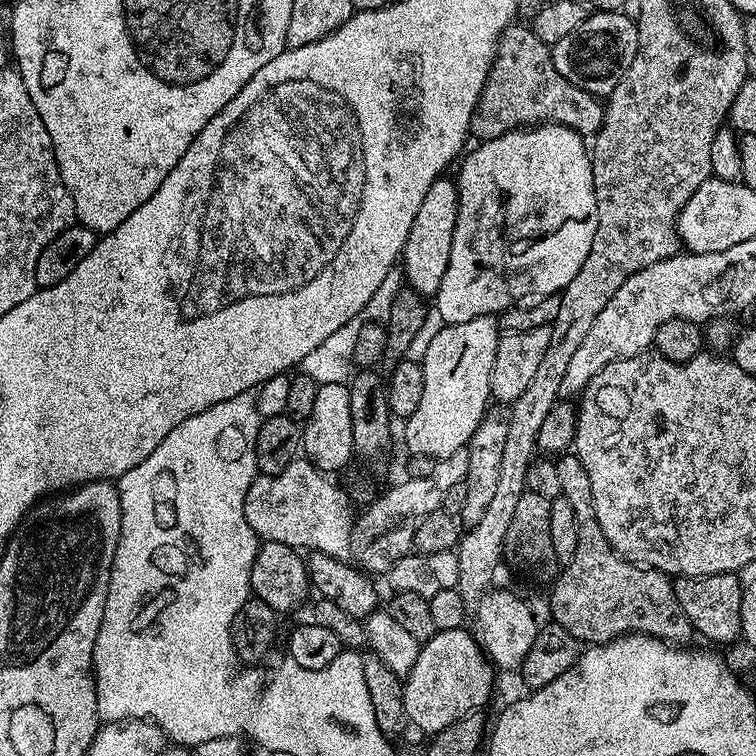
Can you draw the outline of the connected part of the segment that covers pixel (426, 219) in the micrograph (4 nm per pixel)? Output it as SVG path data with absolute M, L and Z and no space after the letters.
M441 178L426 190L418 214L414 214L414 226L406 234L406 246L402 257L402 269L407 287L425 298L435 297L446 266L450 266L450 246L454 242L454 226L458 222L458 190L452 178Z

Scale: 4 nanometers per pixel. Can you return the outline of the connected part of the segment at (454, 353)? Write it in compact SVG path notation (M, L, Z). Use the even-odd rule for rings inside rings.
M491 316L444 324L441 329L429 338L424 348L424 385L418 410L403 421L407 451L435 461L471 445L474 430L478 430L490 408L490 370L494 370L494 354L502 335Z

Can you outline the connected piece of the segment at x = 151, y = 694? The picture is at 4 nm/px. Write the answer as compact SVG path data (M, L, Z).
M252 392L238 394L238 398L230 398L226 402L218 402L218 406L210 406L210 410L202 410L202 414L194 414L194 418L186 418L182 426L174 426L176 440L168 440L168 504L136 504L136 512L128 512L128 544L116 544L114 550L115 564L112 566L108 593L106 594L106 606L102 614L102 626L98 630L98 638L94 642L94 654L92 655L92 671L96 678L96 701L98 702L98 714L101 721L115 722L118 720L146 720L149 719L156 724L164 733L170 736L208 736L208 680L216 680L216 696L224 696L224 672L237 672L238 661L236 651L232 645L232 623L237 608L241 608L250 599L251 588L251 567L254 566L255 556L260 550L261 541L250 530L244 513L244 499L246 490L250 490L252 481L256 479L256 439L262 419L259 414L256 398Z

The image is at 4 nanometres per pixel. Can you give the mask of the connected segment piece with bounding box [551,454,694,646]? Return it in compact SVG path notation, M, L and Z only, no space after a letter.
M564 454L555 461L562 495L574 506L574 522L578 530L578 547L574 558L559 569L551 585L551 619L561 624L574 638L585 645L605 644L633 632L653 636L680 646L694 636L692 624L682 614L678 598L674 594L672 580L657 568L642 568L622 558L606 542L602 526L594 514L594 494L590 490L590 474L574 454Z

